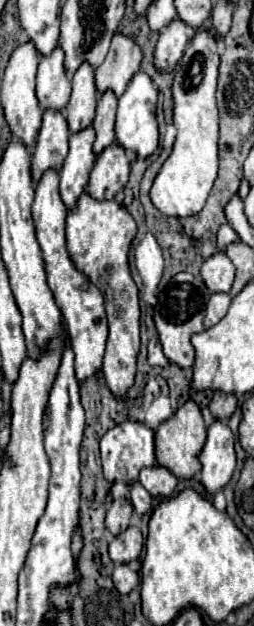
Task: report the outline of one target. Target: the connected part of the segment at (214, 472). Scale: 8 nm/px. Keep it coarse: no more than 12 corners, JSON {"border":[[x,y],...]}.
{"border":[[213,421],[199,455],[201,483],[221,491],[235,471],[233,433]]}

